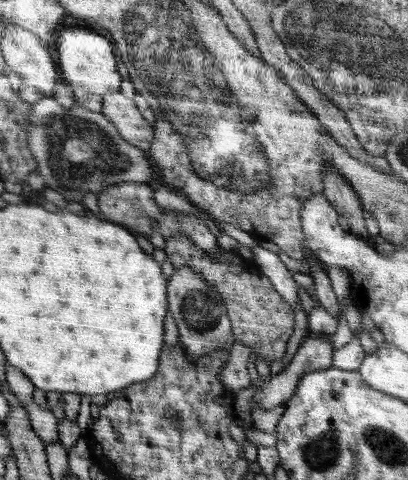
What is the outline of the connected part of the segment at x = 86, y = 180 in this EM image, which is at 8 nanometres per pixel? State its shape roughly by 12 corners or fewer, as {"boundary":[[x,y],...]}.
{"boundary":[[30,103],[29,150],[70,203],[155,167],[100,111]]}

